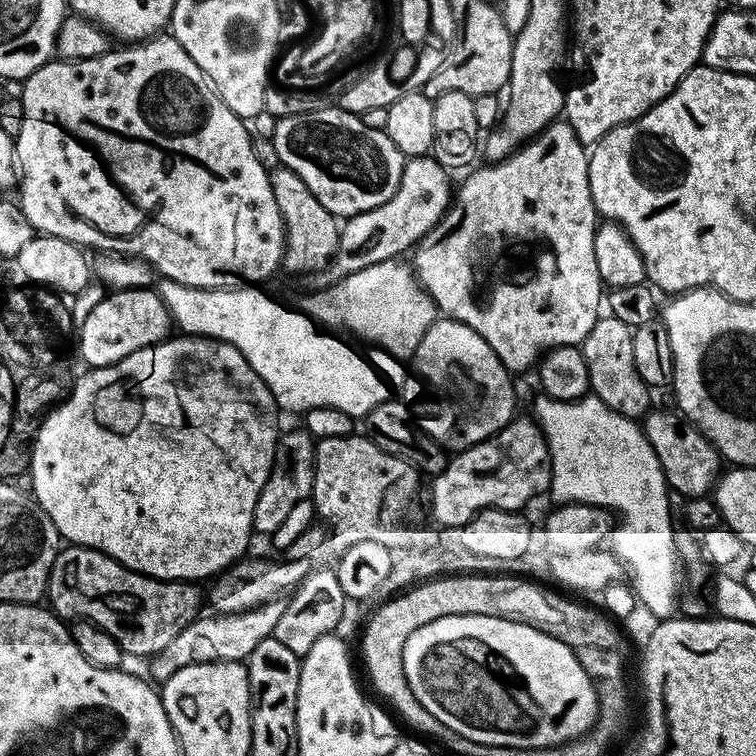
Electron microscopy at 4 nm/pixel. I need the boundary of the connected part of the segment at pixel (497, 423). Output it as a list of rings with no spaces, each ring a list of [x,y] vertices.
[[[435,320],[412,355],[410,376],[416,379],[412,384],[416,397],[410,400],[410,407],[419,427],[449,449],[463,450],[481,444],[514,419],[508,369],[488,343],[462,322]]]

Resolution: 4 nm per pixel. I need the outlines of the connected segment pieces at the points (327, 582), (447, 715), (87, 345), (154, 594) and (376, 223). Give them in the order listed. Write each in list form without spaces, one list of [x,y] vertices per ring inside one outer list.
[[[331,567],[313,569],[289,597],[273,636],[284,646],[289,647],[296,656],[303,658],[318,639],[329,636],[339,629],[337,626],[344,616],[346,606],[348,599],[338,583],[335,569]]]
[[[447,616],[414,630],[414,634],[410,634],[410,638],[406,638],[406,646],[402,650],[402,670],[406,674],[408,689],[414,698],[418,698],[418,702],[422,702],[422,706],[426,710],[430,710],[430,714],[434,714],[434,718],[438,718],[438,722],[442,722],[442,726],[450,726],[450,730],[454,730],[454,734],[458,734],[462,738],[470,738],[470,742],[478,742],[486,746],[529,750],[558,748],[591,733],[600,710],[600,701],[596,698],[596,685],[586,674],[582,662],[578,662],[576,653],[570,645],[564,644],[558,638],[529,624],[519,624],[497,616]]]
[[[151,287],[121,288],[106,294],[86,320],[78,325],[81,358],[88,363],[89,369],[105,368],[138,350],[164,343],[170,336],[164,329],[166,313],[168,308],[162,302],[159,291]]]
[[[64,546],[50,570],[46,600],[55,615],[76,616],[72,618],[106,630],[129,657],[151,658],[199,617],[198,608],[204,604],[204,592],[199,588],[194,582],[144,576],[96,548]]]
[[[431,155],[411,157],[402,170],[394,198],[382,202],[382,206],[374,210],[360,212],[343,221],[332,261],[307,277],[309,289],[329,288],[350,274],[358,274],[358,270],[366,270],[366,266],[403,257],[404,251],[415,249],[417,242],[444,217],[454,199],[454,184],[448,181],[448,176],[449,169],[442,167]]]

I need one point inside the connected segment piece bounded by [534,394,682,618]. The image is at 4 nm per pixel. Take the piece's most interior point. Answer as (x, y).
(600, 457)

